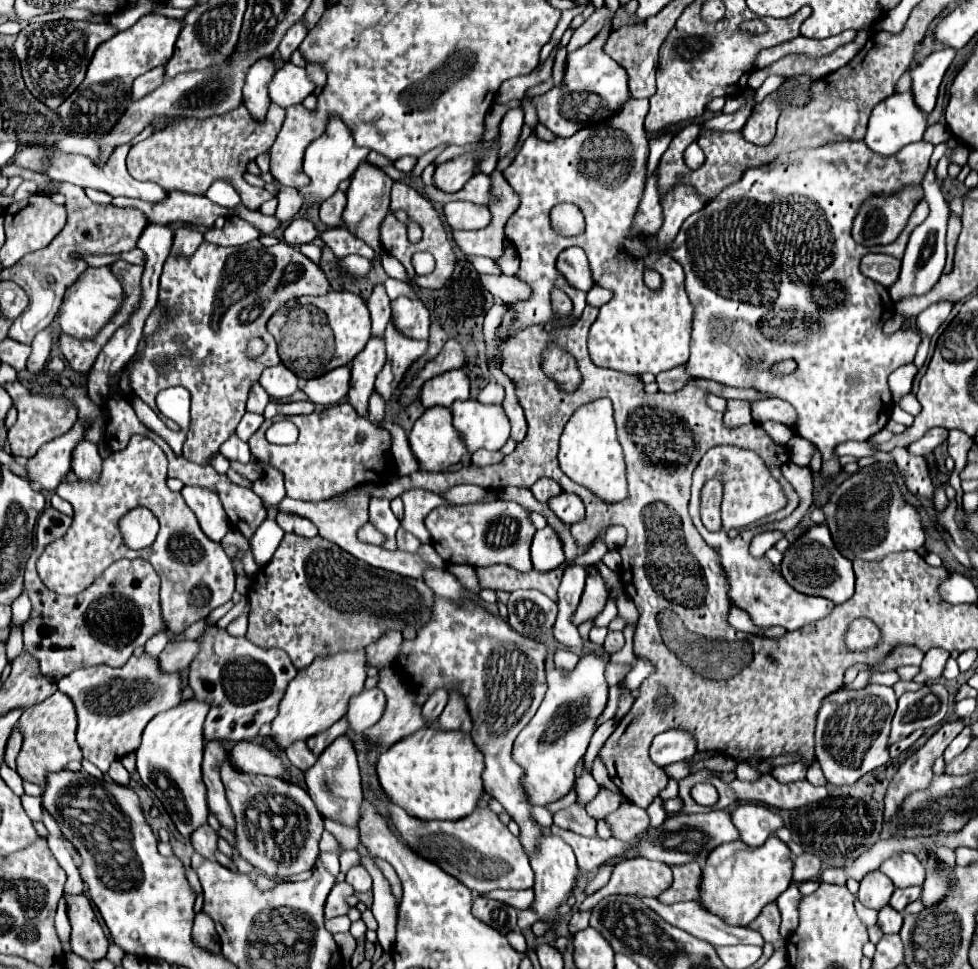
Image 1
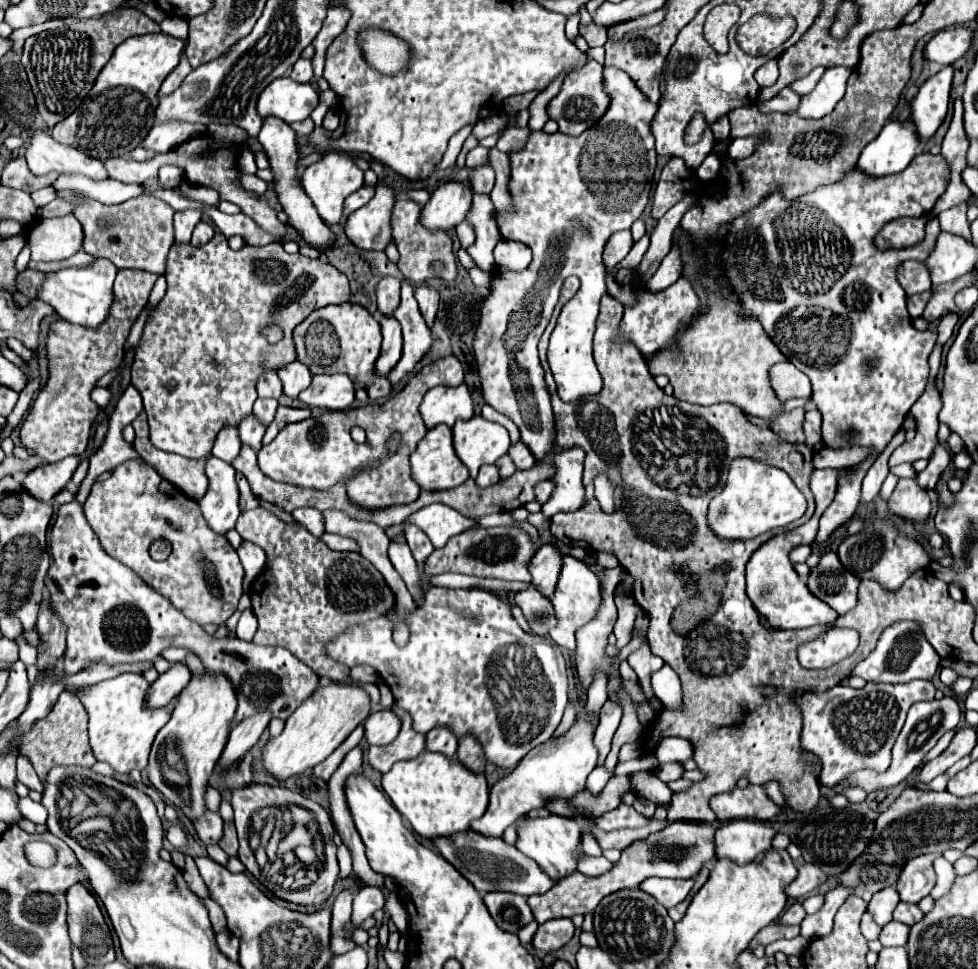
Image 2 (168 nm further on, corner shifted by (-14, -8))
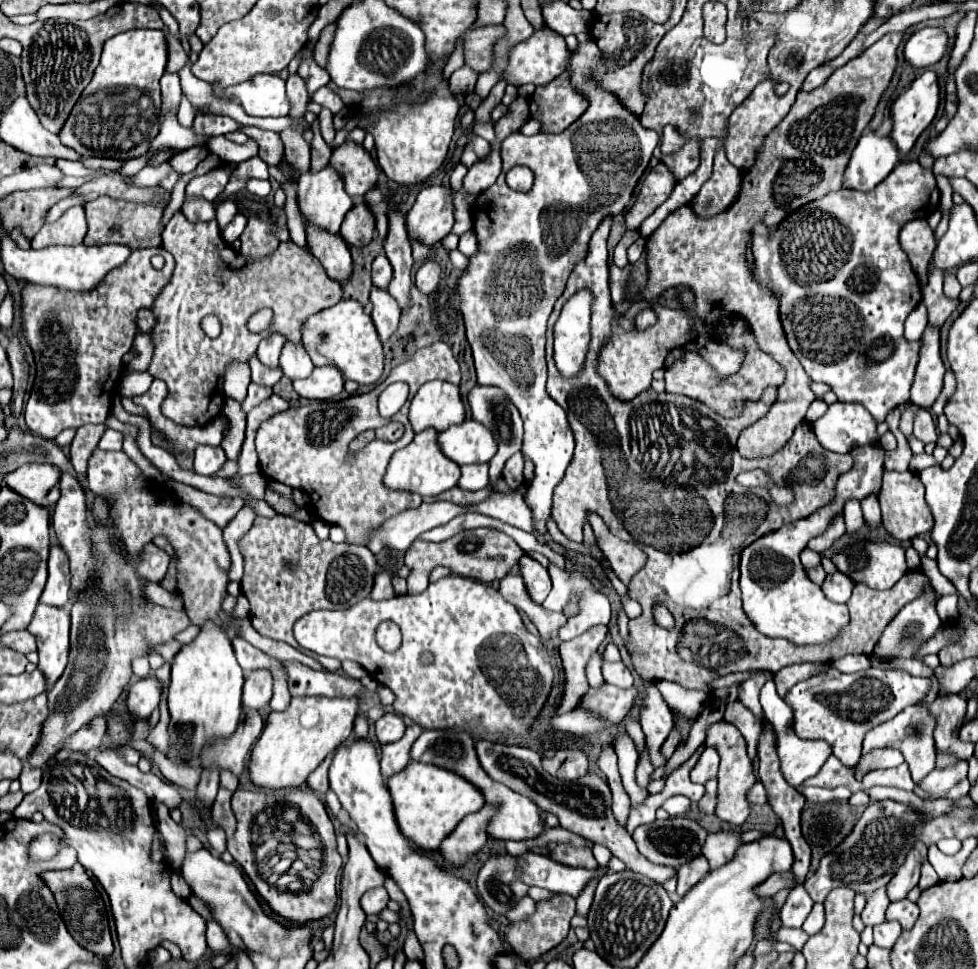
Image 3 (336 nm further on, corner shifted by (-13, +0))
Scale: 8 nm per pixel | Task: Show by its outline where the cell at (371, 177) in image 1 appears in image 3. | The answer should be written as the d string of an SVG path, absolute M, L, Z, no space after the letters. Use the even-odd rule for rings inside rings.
M356 201L354 207L346 213L340 227L340 235L354 247L368 245L376 231L376 219L366 201Z

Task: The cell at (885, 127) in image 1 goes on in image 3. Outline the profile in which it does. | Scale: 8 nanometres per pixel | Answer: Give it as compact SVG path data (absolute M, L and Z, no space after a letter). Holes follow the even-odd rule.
M866 131L850 157L844 187L870 191L884 177L888 177L888 173L898 165L898 161L900 151L892 137L880 137L874 131Z

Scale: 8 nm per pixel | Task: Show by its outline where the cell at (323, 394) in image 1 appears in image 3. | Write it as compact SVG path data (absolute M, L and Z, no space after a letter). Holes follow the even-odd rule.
M324 365L316 367L310 377L294 381L294 389L300 397L328 401L344 391L344 377L336 367Z

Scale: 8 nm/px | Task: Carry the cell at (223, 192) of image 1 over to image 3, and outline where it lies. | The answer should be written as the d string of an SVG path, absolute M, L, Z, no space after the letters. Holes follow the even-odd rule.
M232 199L220 201L218 207L216 207L216 221L218 221L220 229L222 229L222 225L226 225L226 221L232 221L232 217L236 213L238 213L238 207L236 207L236 203Z

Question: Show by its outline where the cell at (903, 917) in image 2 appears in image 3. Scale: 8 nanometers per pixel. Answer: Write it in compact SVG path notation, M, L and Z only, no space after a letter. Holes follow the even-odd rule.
M910 899L892 901L886 911L886 919L898 921L902 925L902 929L910 929L914 925L914 921L918 919L918 905L912 903Z

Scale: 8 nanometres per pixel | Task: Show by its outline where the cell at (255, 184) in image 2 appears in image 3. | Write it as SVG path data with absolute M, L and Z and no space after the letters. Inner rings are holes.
M248 179L246 181L246 191L258 197L266 197L270 193L270 181L262 181L262 179Z

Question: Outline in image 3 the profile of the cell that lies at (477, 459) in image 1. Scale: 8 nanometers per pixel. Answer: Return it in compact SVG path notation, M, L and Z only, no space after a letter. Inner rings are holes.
M474 463L474 465L466 465L460 467L462 469L462 477L458 481L458 485L462 489L468 491L478 491L482 487L486 487L490 483L490 475L488 475L488 463Z

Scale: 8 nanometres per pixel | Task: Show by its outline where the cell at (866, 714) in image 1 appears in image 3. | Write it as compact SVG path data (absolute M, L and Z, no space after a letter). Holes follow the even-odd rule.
M830 669L826 675L816 675L796 683L784 697L794 711L794 733L802 739L824 739L832 745L832 753L852 767L860 761L862 741L866 733L884 721L896 717L904 707L920 703L930 693L932 681L914 677L906 671L868 669L860 673L840 673Z

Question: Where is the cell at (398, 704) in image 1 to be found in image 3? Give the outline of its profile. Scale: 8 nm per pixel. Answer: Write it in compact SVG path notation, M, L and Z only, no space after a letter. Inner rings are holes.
M410 725L400 741L386 743L380 747L380 765L384 779L388 779L392 773L402 771L410 763L410 749L420 733L422 729L418 725Z

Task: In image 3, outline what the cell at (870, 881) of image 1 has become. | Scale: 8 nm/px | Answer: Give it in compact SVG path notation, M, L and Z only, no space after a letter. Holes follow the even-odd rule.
M886 887L876 889L874 893L868 895L866 907L864 907L864 911L862 911L862 921L864 921L866 925L870 925L870 927L882 923L888 905L890 905L890 899L888 899L888 893L886 893Z

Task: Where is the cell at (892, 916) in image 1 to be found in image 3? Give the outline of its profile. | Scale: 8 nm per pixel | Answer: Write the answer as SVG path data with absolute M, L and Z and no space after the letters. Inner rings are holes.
M884 921L874 927L874 943L878 947L892 949L896 939L900 937L900 931L902 931L902 927L898 925L898 921Z

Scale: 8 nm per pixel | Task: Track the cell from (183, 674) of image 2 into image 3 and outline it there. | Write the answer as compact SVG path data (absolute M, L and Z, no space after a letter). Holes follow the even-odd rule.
M146 677L136 681L134 685L130 683L128 687L128 709L134 713L134 717L150 717L150 713L158 707L160 695L164 691L164 683L158 681L156 677Z

